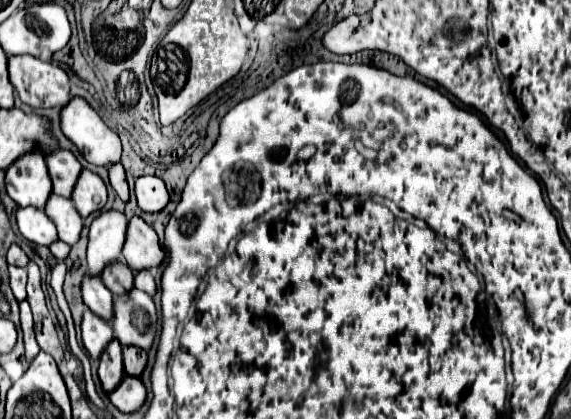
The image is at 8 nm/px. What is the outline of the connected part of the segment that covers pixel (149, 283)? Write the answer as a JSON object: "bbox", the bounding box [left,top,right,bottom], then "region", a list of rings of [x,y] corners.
{"bbox":[135,269,155,295],"region":[[[141,269],[135,273],[135,287],[145,293],[151,293],[151,295],[155,293],[155,279],[149,269]]]}

